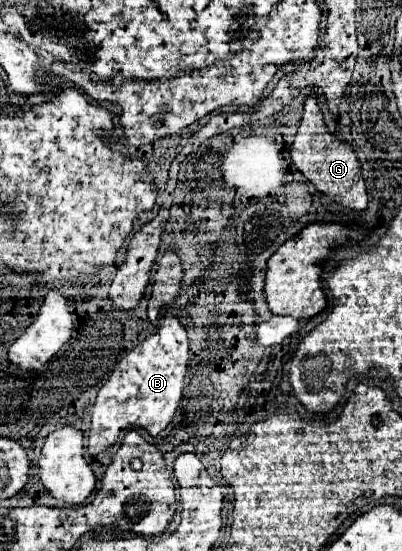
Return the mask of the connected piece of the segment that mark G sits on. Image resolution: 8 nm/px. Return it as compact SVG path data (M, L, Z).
M309 94L305 98L303 106L303 120L299 124L299 130L295 134L295 142L291 146L291 158L297 170L315 184L315 188L339 204L353 208L357 212L367 208L367 190L361 176L361 164L357 158L355 148L349 142L339 140L335 134L329 134L329 128L325 126L323 112L319 108L319 100L315 94Z

